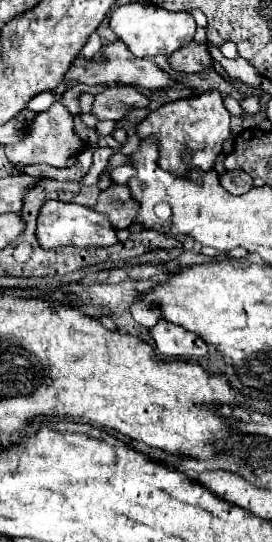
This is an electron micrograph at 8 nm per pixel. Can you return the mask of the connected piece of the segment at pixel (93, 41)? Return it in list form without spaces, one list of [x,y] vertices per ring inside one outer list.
[[[94,32],[94,34],[88,38],[88,42],[86,42],[86,46],[82,48],[80,54],[84,54],[84,56],[94,56],[94,54],[100,50],[100,46],[102,46],[102,38],[98,36],[98,32]]]

